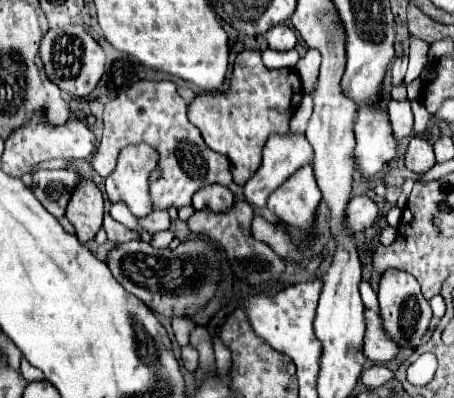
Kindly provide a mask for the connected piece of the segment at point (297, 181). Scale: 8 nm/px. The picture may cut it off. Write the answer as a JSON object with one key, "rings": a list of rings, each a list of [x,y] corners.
{"rings":[[[305,165],[277,191],[271,193],[267,207],[285,223],[299,227],[305,233],[313,231],[315,209],[321,201],[321,191],[313,177],[313,165]]]}

